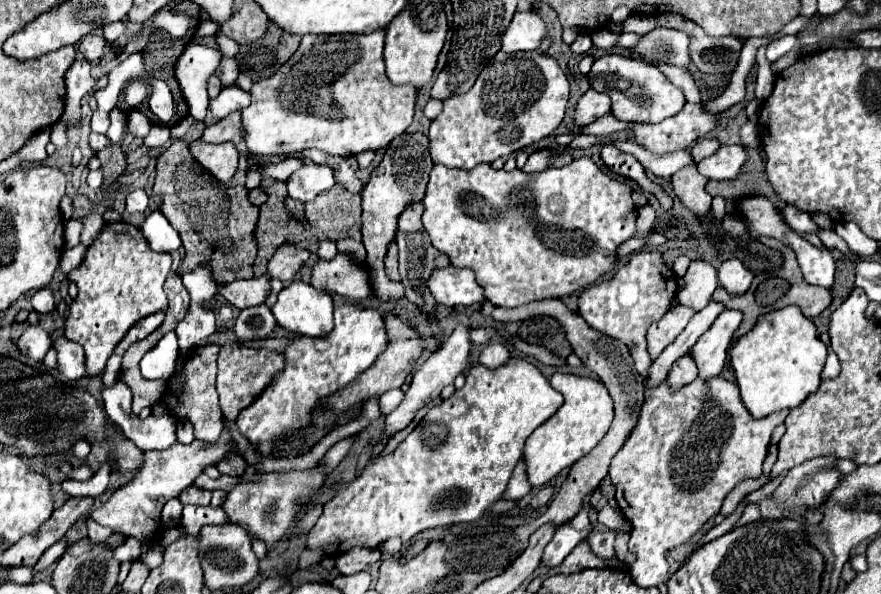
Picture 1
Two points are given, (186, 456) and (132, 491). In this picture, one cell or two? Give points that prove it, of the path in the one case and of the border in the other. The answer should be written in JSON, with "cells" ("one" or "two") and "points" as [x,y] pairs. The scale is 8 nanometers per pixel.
{"cells":"one","points":[[190,458],[173,476]]}

